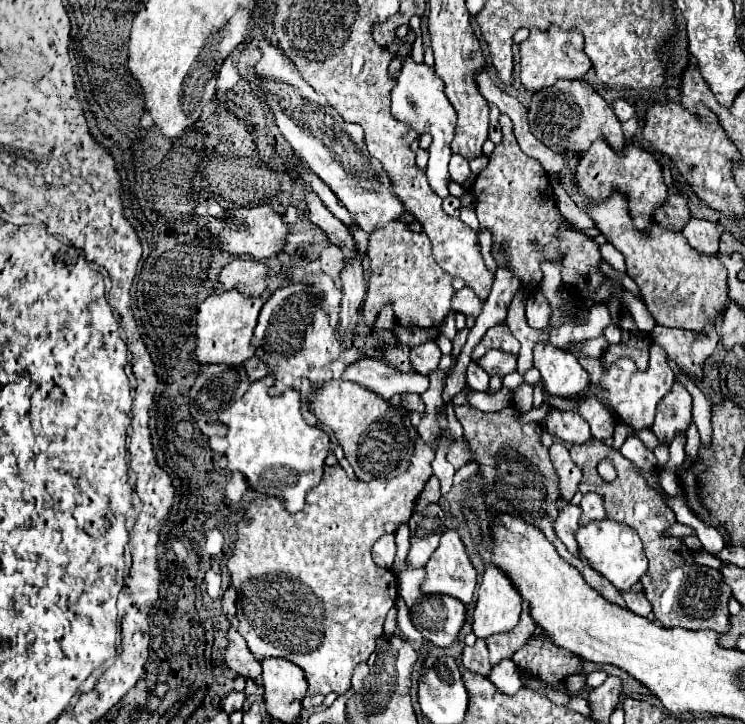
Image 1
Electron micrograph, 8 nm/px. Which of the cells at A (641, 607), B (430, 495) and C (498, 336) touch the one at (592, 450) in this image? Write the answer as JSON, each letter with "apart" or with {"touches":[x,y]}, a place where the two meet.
{"A":{"touches":[647,600]},"B":"apart","C":"apart"}

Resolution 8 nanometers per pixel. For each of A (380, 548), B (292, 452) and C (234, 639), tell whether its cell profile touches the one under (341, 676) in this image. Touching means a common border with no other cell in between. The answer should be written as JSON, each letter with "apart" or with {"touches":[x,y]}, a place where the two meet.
{"A":{"touches":[371,554]},"B":{"touches":[304,499]},"C":{"touches":[247,646]}}

